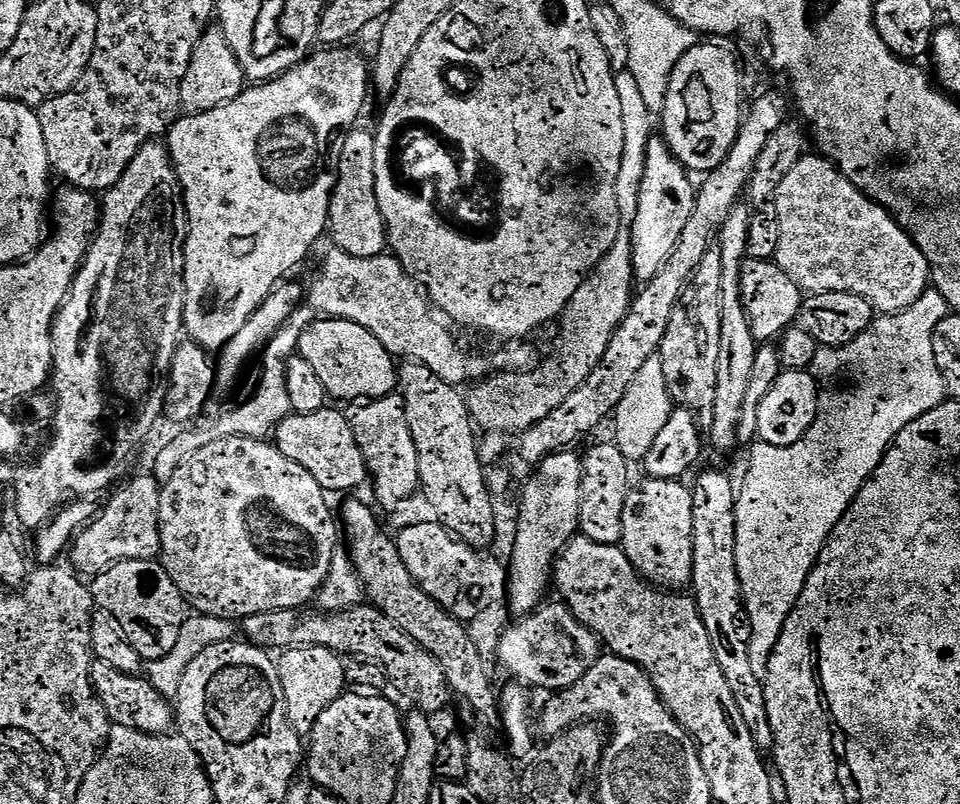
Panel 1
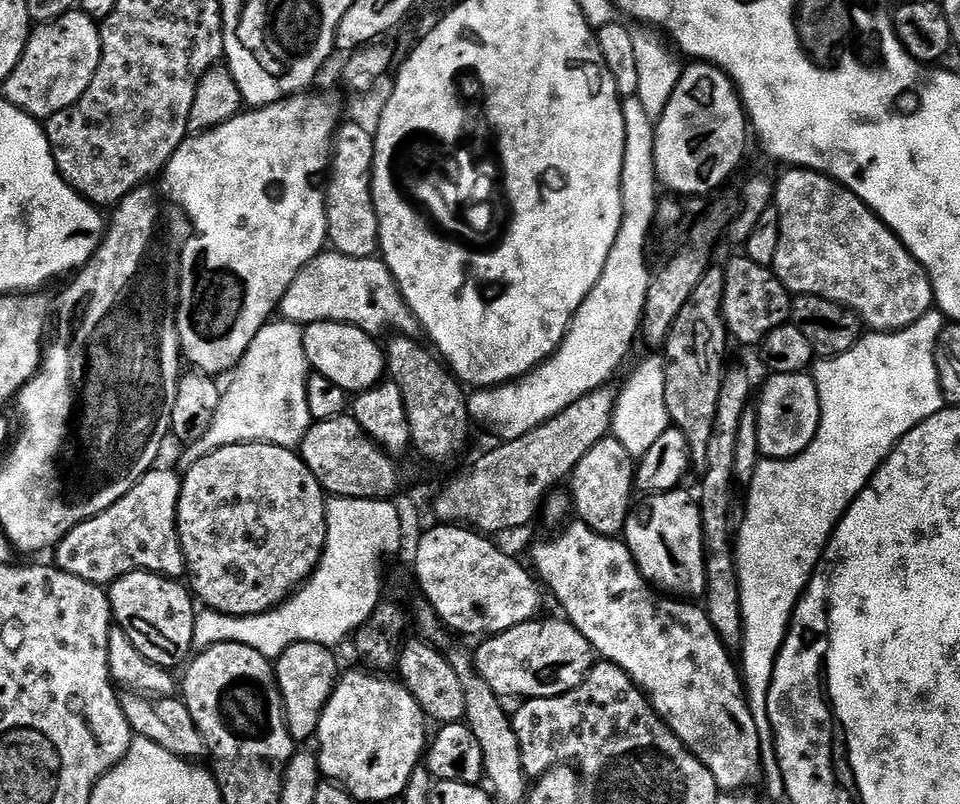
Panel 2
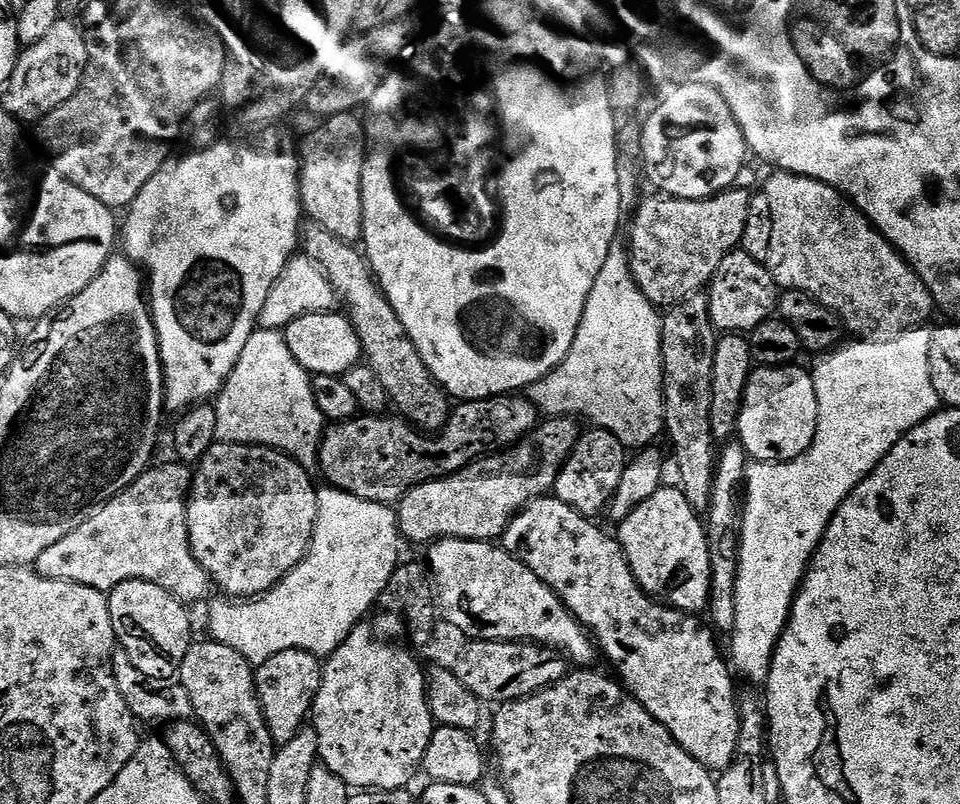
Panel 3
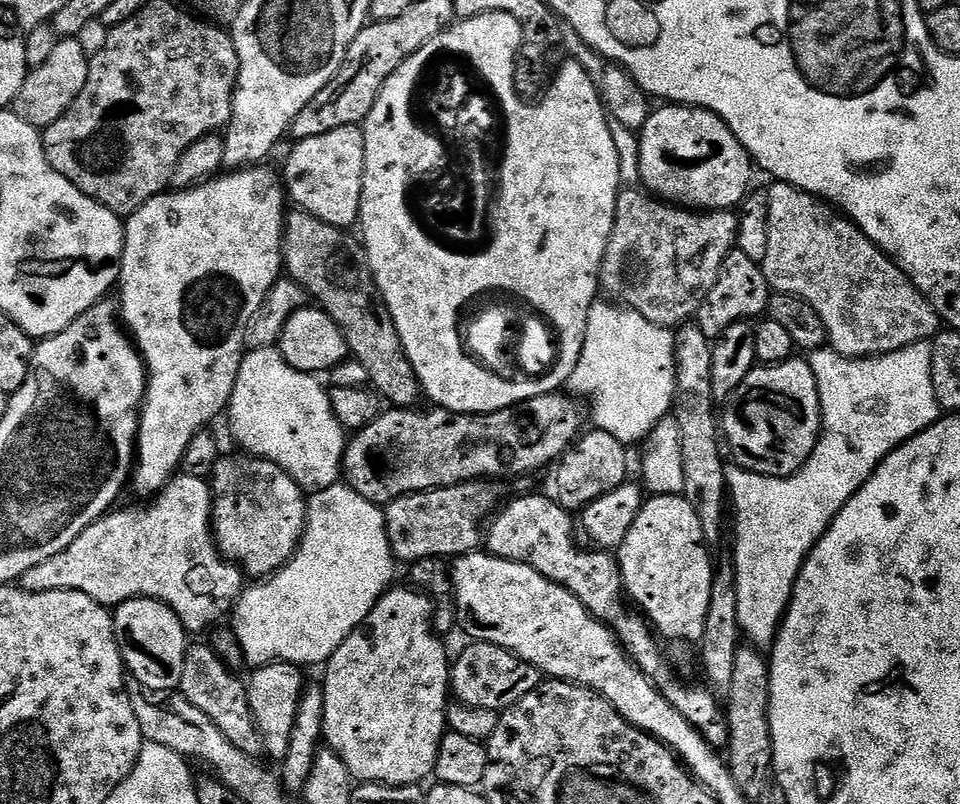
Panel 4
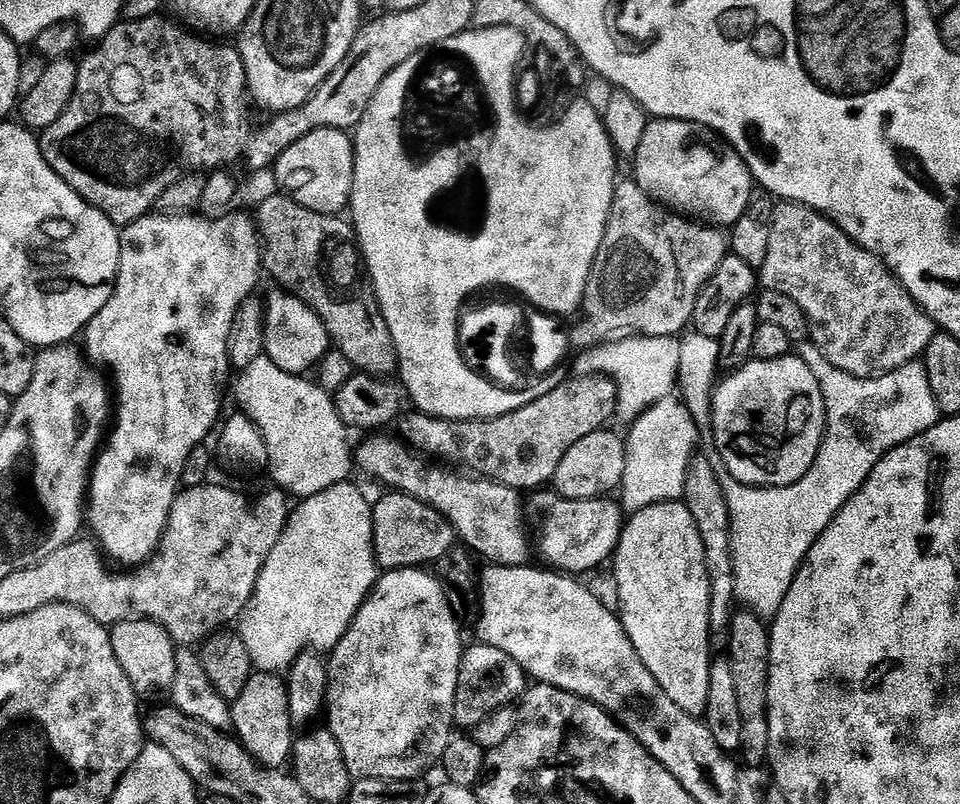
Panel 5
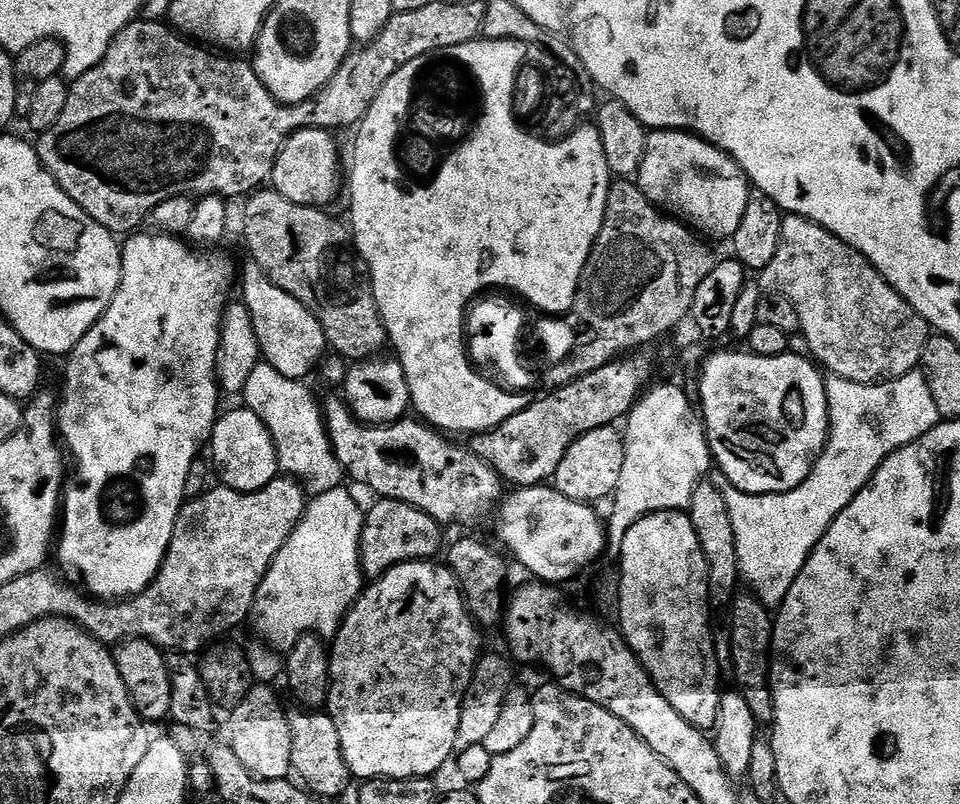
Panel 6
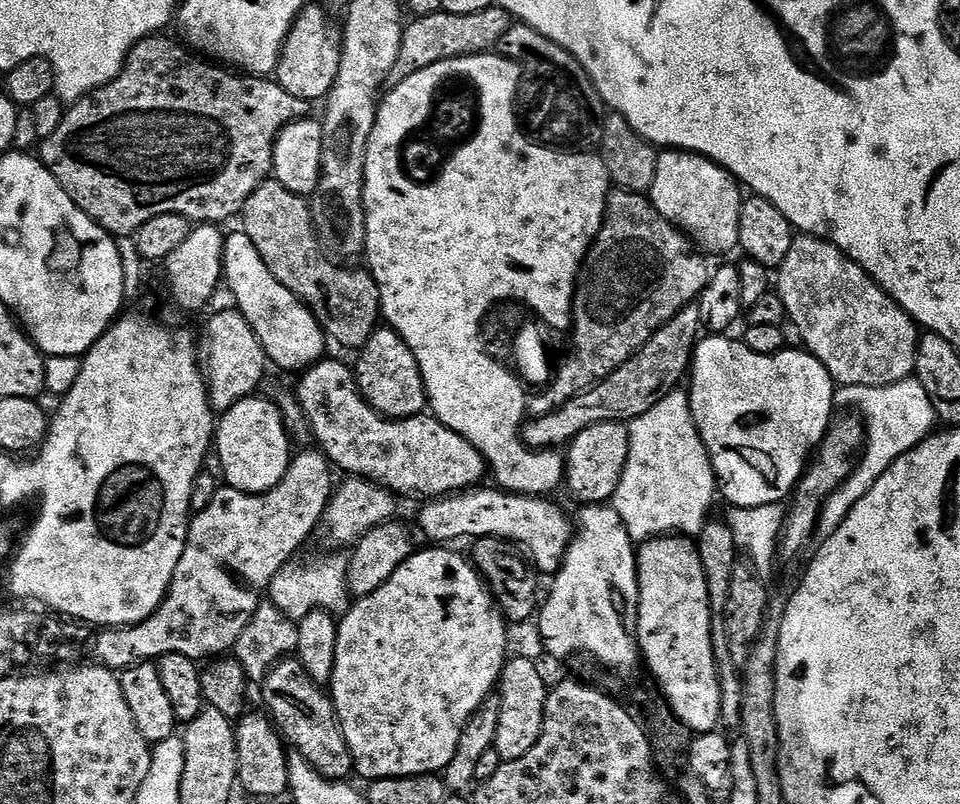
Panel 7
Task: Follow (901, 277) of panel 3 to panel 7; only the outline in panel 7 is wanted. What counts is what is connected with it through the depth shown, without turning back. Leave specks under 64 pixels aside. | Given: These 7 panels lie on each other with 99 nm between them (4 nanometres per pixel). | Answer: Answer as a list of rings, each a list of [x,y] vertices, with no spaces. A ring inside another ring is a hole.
[[[797,235],[790,252],[774,276],[774,291],[784,303],[787,319],[804,339],[803,347],[812,353],[840,386],[890,386],[909,379],[916,370],[918,325],[890,299],[842,250],[817,236]]]

